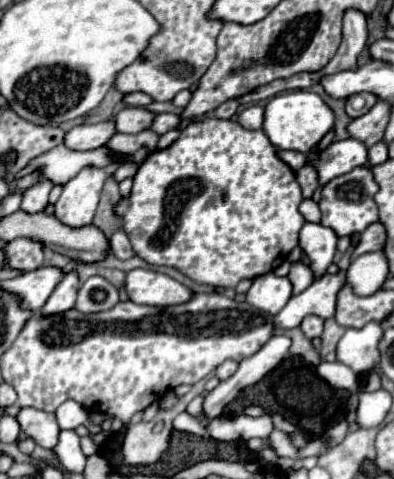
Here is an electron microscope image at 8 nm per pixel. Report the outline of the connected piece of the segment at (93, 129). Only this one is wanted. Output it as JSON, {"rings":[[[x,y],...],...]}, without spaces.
{"rings":[[[106,120],[98,124],[82,124],[74,126],[70,132],[64,136],[64,144],[72,150],[92,150],[104,146],[112,136],[116,134],[116,122]]]}

